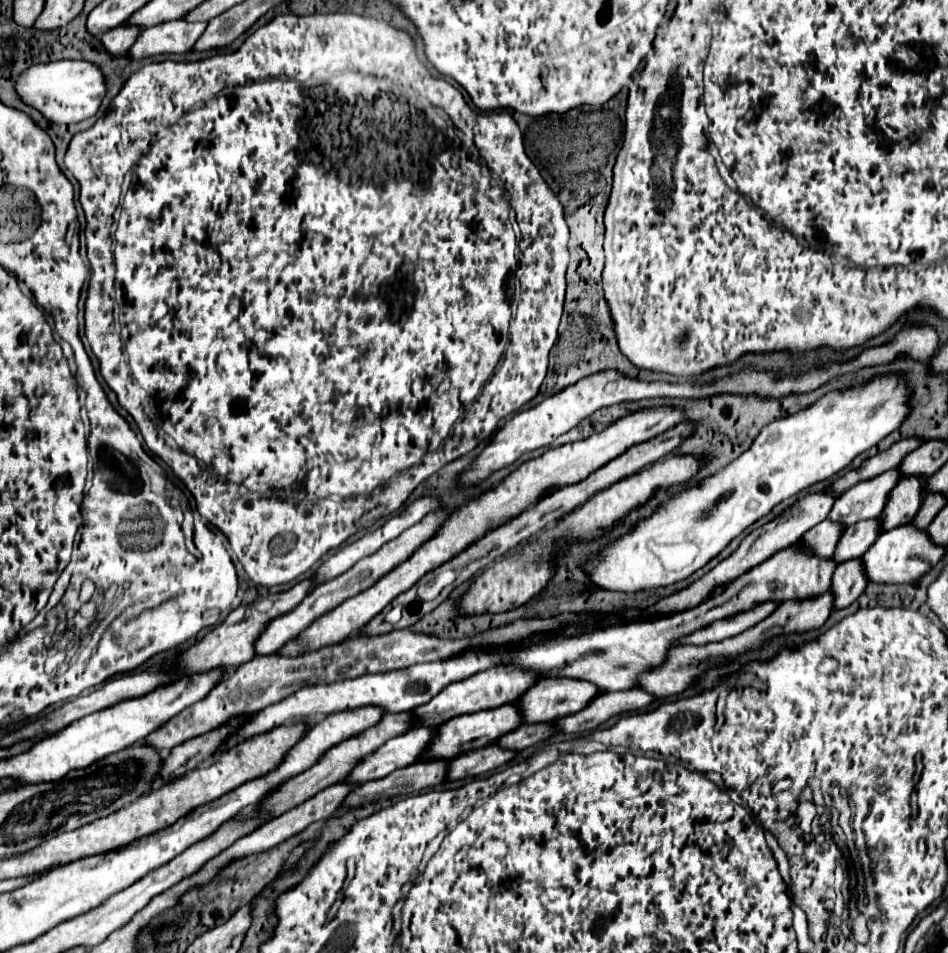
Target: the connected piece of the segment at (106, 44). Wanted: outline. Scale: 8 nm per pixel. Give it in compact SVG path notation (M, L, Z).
M117 26L109 32L105 32L103 36L99 36L103 48L107 54L111 56L125 56L131 48L131 44L135 42L135 38L139 36L141 28L133 28L133 26Z

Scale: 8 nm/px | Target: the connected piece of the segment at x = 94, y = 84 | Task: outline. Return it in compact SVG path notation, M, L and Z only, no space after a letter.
M59 60L47 64L35 64L23 70L15 78L17 96L23 104L39 110L53 124L75 124L91 118L105 96L105 80L95 64L83 60Z

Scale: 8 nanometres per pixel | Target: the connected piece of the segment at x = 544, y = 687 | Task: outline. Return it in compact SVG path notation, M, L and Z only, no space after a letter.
M541 678L517 704L525 708L525 722L551 722L583 710L601 690L577 678Z

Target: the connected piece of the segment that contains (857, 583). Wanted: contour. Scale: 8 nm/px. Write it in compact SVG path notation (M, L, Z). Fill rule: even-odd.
M847 560L845 564L837 564L831 580L833 610L841 610L853 604L863 594L865 586L867 576L863 572L861 560Z

